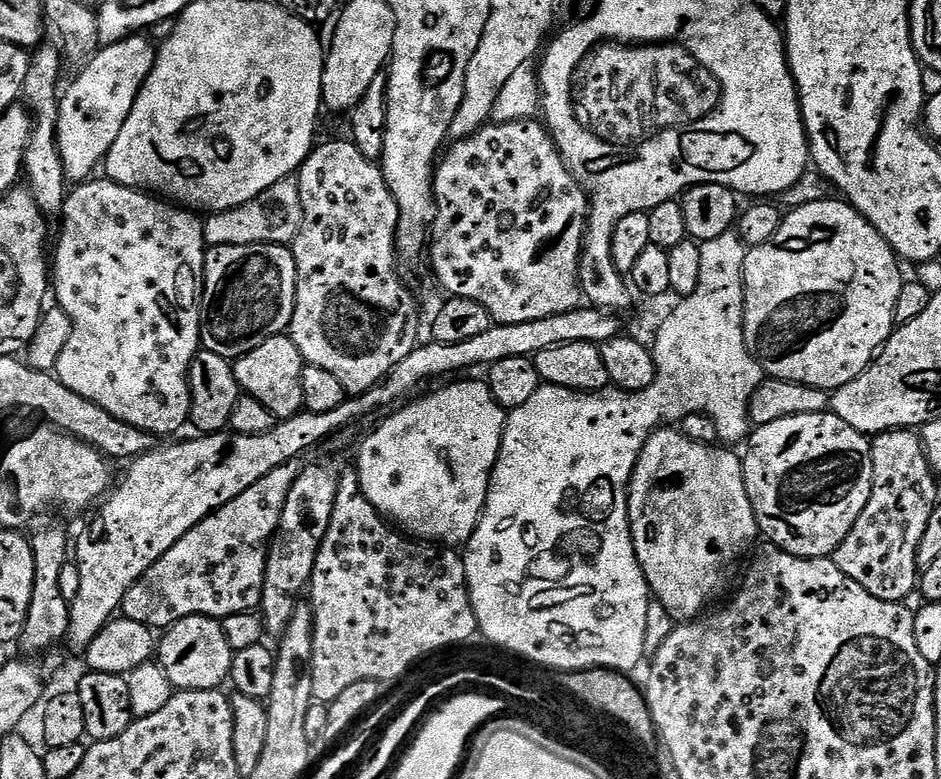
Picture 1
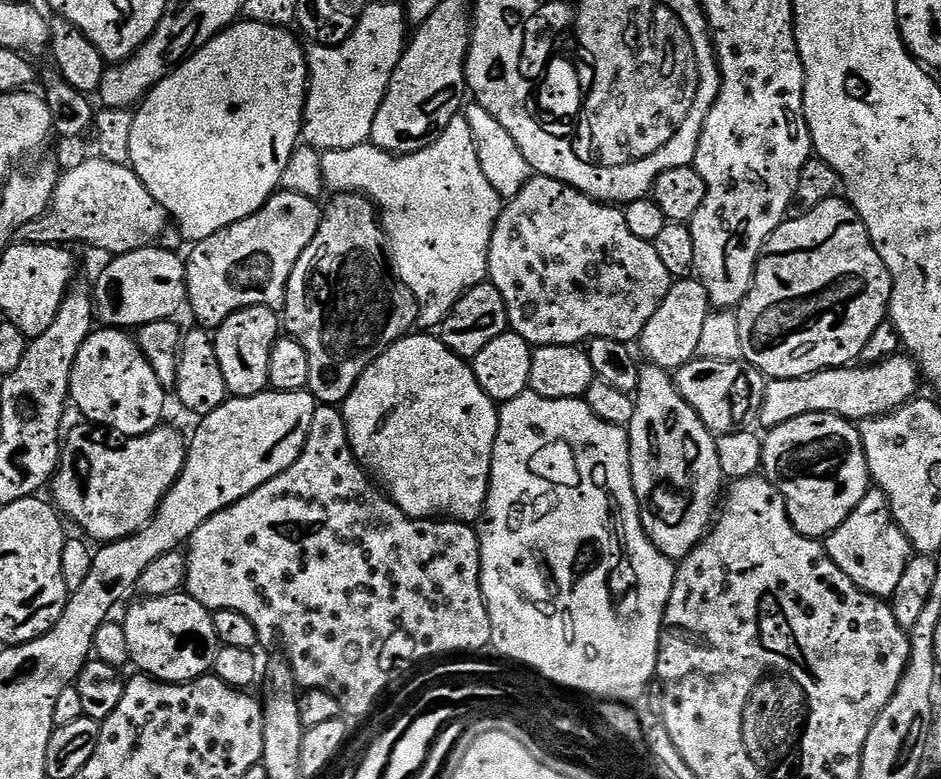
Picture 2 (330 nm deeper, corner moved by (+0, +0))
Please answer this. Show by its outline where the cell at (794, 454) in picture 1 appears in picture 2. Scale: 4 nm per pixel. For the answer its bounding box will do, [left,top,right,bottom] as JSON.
[763,412,870,538]

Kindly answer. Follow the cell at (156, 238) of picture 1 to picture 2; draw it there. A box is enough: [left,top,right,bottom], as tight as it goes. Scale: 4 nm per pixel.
[71,326,166,436]

